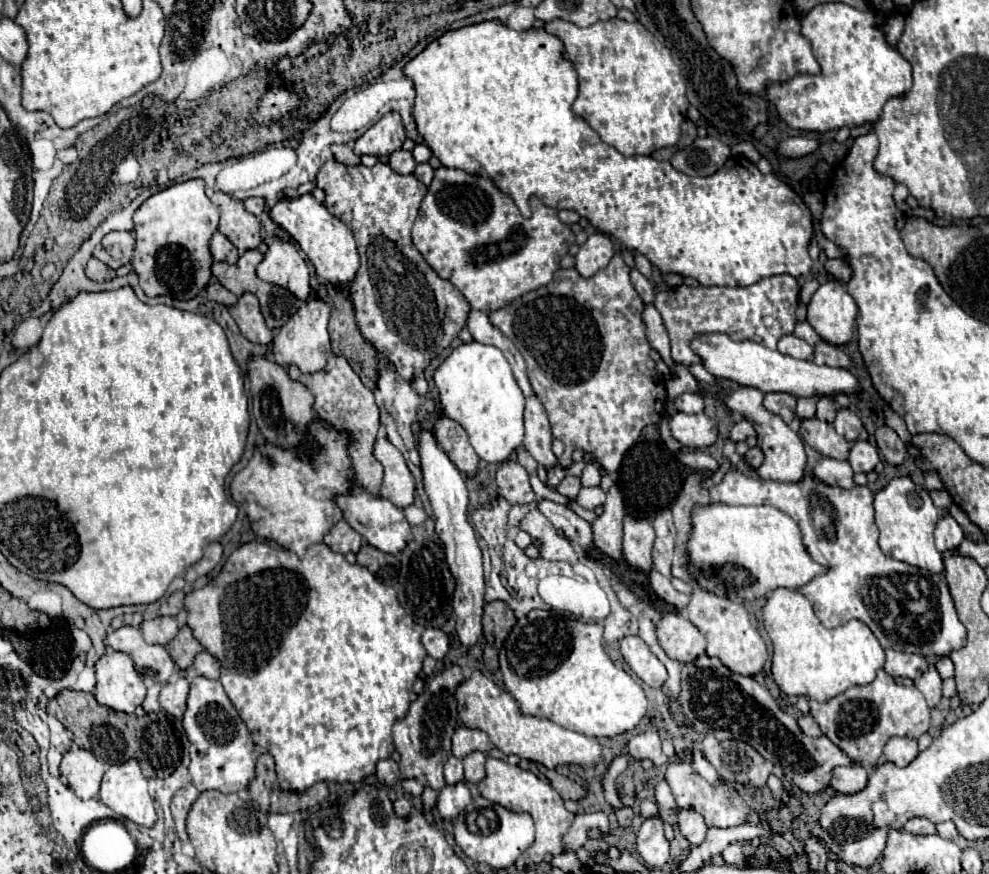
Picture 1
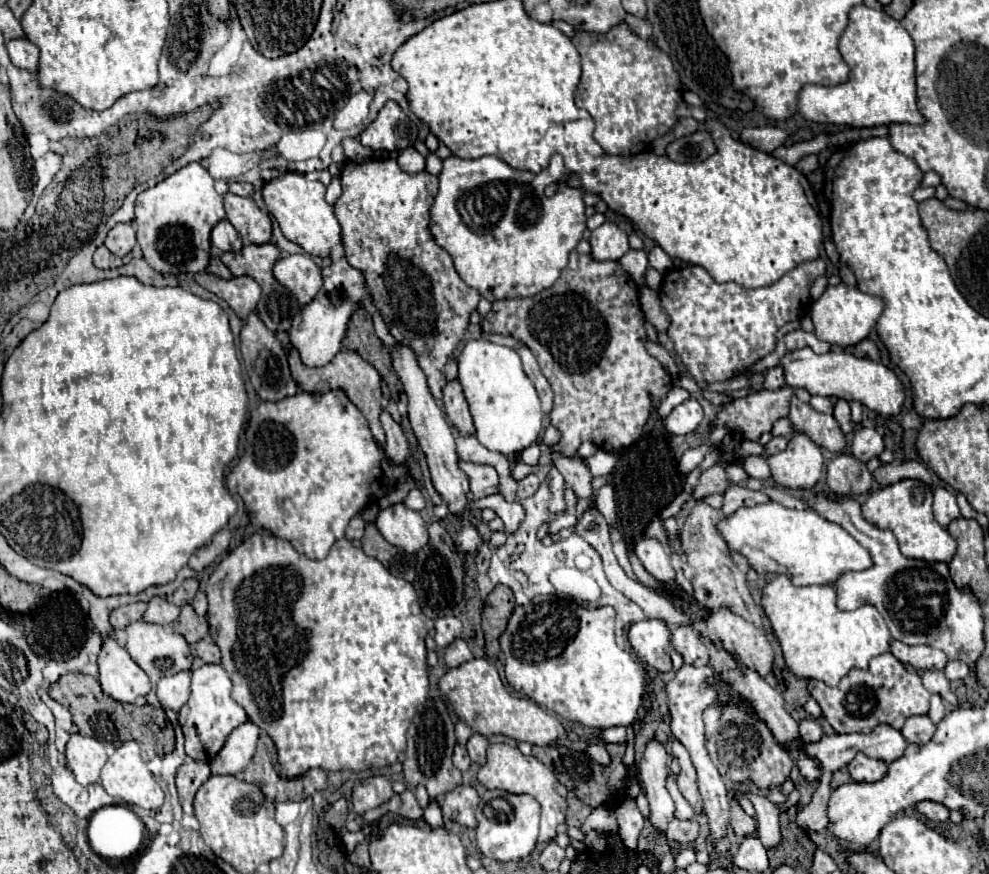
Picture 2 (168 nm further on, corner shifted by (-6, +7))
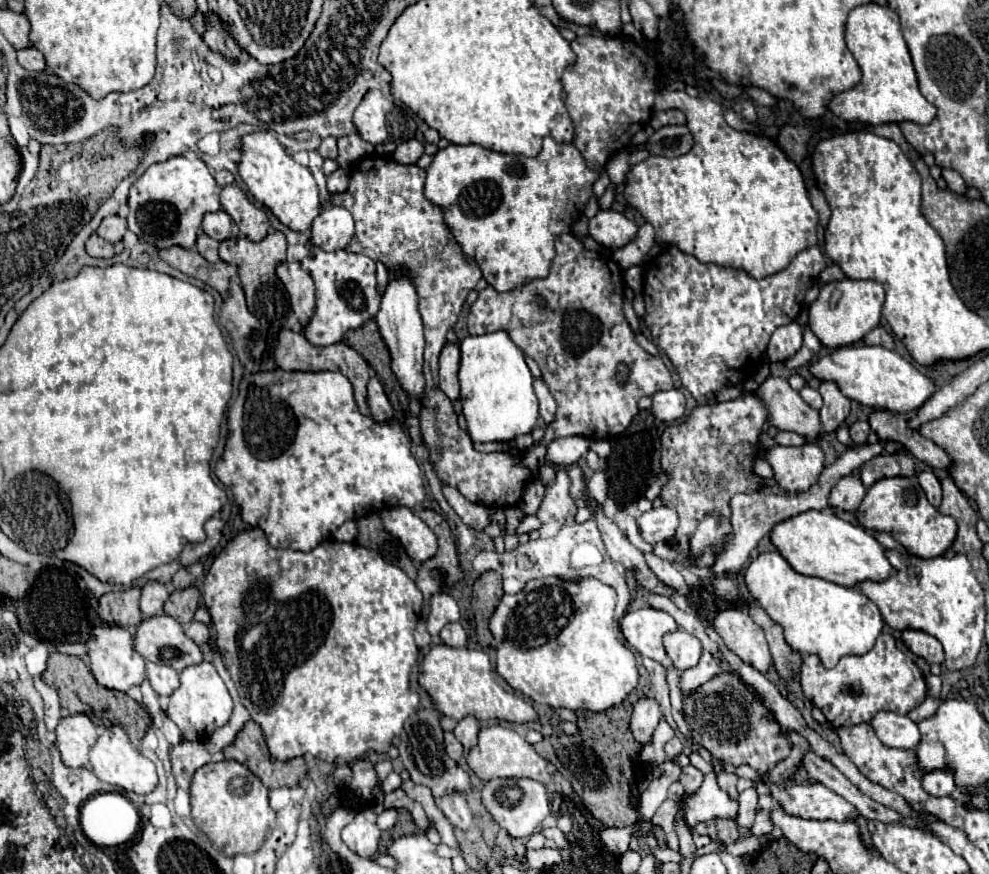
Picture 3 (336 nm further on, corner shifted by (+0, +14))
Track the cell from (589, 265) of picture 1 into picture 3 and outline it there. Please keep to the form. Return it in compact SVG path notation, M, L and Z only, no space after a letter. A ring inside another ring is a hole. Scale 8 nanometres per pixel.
M600 210L588 222L588 234L604 248L616 250L630 242L638 232L638 226L616 210Z

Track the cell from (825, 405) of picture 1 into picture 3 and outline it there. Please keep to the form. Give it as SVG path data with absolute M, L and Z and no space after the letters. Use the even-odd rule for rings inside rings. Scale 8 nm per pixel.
M804 386L804 388L800 390L800 396L802 396L802 400L804 400L806 404L810 404L810 406L816 408L816 410L820 410L820 408L824 406L820 392L814 390L814 388L810 388L810 386Z

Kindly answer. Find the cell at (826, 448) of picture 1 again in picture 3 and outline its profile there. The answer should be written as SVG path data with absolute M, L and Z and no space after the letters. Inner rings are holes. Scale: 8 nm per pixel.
M766 378L756 394L766 402L770 422L778 430L796 432L808 442L822 434L820 412L810 408L784 378Z

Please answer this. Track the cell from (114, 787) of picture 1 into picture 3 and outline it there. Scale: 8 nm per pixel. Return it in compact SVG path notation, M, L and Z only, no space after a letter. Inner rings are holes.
M112 726L108 728L98 742L94 744L94 748L90 750L90 764L92 764L92 772L102 780L108 782L112 786L122 788L124 792L134 792L134 794L150 794L156 784L158 784L158 776L156 776L156 766L144 758L128 740L126 732L120 726Z

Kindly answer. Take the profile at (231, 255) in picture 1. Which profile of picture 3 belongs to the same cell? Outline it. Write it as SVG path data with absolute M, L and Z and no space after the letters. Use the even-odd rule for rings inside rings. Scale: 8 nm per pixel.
M218 210L218 212L210 212L210 214L204 214L204 220L202 220L202 230L222 242L222 240L228 240L232 238L232 230L234 230L234 224L232 224L232 218L224 212L224 210Z

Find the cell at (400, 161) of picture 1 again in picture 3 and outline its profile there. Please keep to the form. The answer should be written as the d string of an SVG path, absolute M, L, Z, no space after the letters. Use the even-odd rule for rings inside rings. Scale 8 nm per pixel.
M408 140L408 142L402 142L396 148L396 152L394 152L392 158L398 164L416 164L422 154L424 154L424 146L418 140Z

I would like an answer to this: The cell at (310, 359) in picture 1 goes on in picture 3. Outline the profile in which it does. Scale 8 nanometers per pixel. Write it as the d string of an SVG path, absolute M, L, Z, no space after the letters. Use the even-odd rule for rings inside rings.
M312 246L310 254L302 260L302 266L310 270L316 284L314 316L302 328L302 336L312 346L336 344L348 330L354 330L376 316L380 308L380 296L376 292L376 264L368 256L344 250L324 252L322 248Z

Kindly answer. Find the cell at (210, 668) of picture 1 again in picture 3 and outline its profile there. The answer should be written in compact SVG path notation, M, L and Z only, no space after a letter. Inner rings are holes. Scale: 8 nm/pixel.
M190 622L190 624L186 624L186 626L184 626L184 634L186 634L188 638L192 638L198 646L200 646L200 644L206 644L208 638L210 638L208 628L206 628L204 624L200 624L200 622Z

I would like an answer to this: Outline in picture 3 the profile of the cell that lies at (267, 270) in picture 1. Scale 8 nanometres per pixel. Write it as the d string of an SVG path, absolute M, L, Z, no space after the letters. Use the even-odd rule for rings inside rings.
M282 262L276 266L276 276L282 280L290 294L292 310L302 324L306 324L314 312L314 282L308 270L300 262Z

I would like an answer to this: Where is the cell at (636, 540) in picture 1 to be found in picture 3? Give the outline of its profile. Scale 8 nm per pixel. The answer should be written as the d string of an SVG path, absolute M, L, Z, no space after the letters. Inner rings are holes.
M652 552L644 554L644 560L646 560L648 568L650 568L664 584L668 584L668 586L672 586L672 588L684 588L684 586L686 586L686 582L684 582L684 578L682 578L682 574L680 574L680 570L678 570L676 564L668 562L668 560L660 558L660 556L654 556Z

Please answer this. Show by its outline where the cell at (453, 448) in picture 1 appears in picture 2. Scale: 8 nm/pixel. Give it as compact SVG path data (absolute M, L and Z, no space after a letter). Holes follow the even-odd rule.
M458 379L446 383L442 401L444 401L444 407L446 407L450 421L460 429L460 433L472 435L474 423L472 423L472 415L470 415L470 409L468 409L468 401L464 397L464 391L462 391L462 385L460 385Z

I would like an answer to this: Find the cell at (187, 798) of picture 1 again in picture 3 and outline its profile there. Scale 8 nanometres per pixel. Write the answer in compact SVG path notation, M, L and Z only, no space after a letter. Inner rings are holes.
M180 742L178 746L174 746L170 758L176 786L182 790L190 786L190 780L198 768L212 762L212 756L206 752L202 742Z

